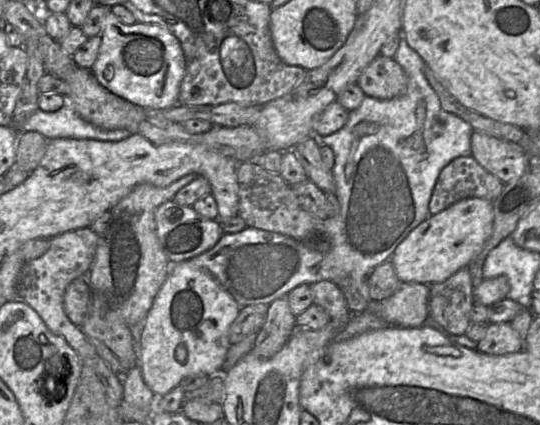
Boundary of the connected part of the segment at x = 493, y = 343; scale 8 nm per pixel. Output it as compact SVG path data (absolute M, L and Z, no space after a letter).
M489 323L476 350L490 355L514 353L524 348L524 339L510 323Z

